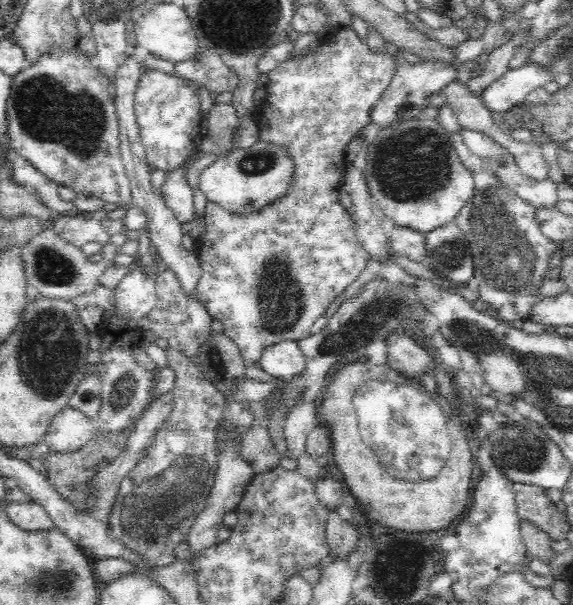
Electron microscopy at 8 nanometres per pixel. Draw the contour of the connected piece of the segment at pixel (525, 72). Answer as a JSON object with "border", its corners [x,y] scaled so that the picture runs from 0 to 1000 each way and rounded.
{"border":[[[937,104],[916,106],[876,122],[841,152],[838,165],[841,165],[845,179],[850,179],[855,185],[881,187],[892,182],[899,172],[913,170],[927,149],[949,145],[958,136],[969,136],[965,114],[958,114],[955,107],[937,107]]]}

